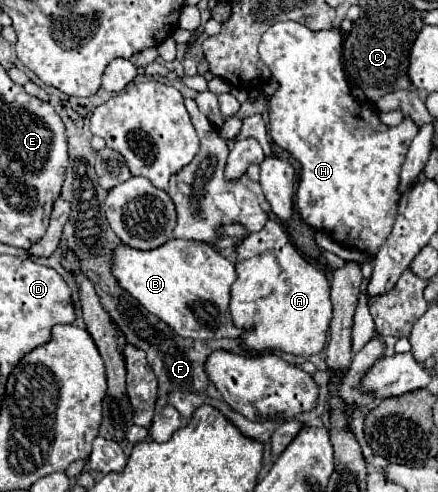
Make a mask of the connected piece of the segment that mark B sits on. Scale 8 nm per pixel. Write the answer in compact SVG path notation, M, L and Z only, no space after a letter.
M171 238L159 248L137 250L131 246L113 248L111 274L119 286L129 292L147 312L163 320L183 338L239 338L241 330L233 326L229 314L229 288L235 266L205 242Z

